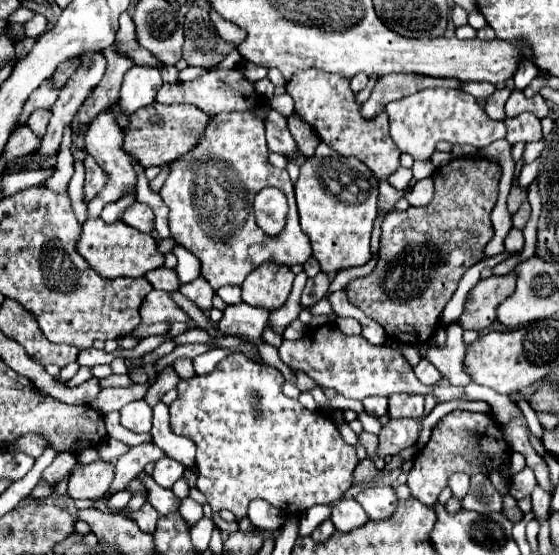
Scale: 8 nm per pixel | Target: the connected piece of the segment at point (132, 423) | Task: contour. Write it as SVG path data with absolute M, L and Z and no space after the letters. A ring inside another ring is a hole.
M145 399L127 403L121 411L121 425L133 433L149 433L153 421L153 409Z

